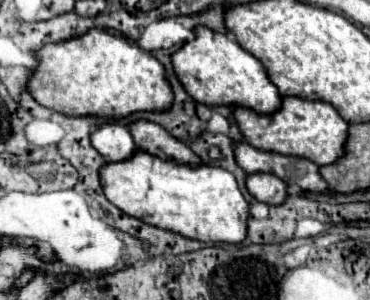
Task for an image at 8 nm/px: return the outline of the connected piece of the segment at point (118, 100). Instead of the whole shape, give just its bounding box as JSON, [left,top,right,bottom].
[30,30,174,118]

